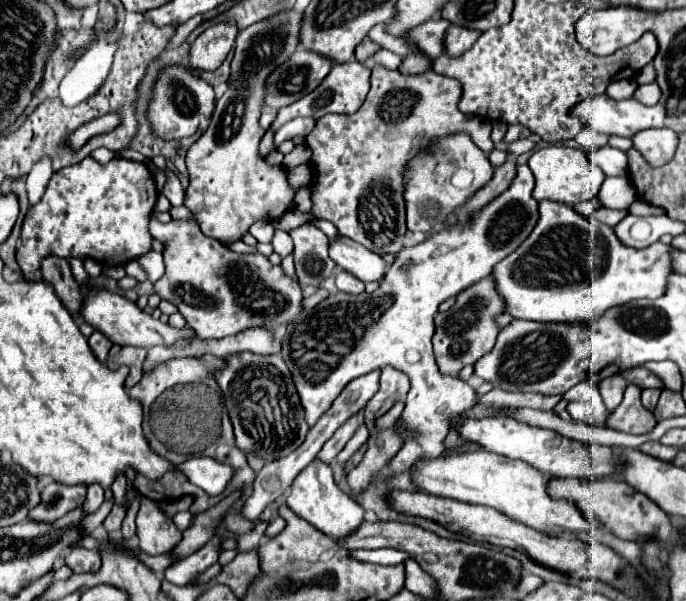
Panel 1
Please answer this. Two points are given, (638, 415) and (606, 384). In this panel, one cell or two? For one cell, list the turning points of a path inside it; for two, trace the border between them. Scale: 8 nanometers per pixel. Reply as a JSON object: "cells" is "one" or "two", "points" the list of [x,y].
{"cells":"two","points":[[611,411],[613,411],[613,409],[616,409],[619,406],[619,403],[621,403],[621,401],[623,400],[628,384]]}

